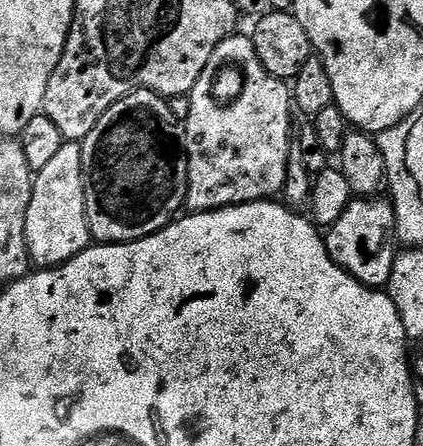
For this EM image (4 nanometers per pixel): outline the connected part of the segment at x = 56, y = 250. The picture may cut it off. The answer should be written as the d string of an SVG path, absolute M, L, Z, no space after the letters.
M68 141L57 151L57 156L35 174L33 195L25 219L27 253L39 269L53 269L64 265L92 244L87 222L85 183L83 182L83 146Z

